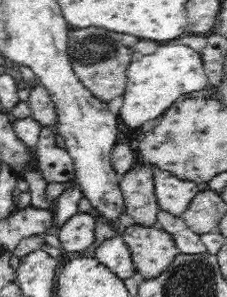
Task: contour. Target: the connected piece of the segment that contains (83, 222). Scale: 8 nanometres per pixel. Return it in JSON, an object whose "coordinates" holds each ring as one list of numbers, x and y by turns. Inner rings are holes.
{"coordinates":[[77,213,56,235,67,252,81,252,95,242,95,218,90,213]]}

